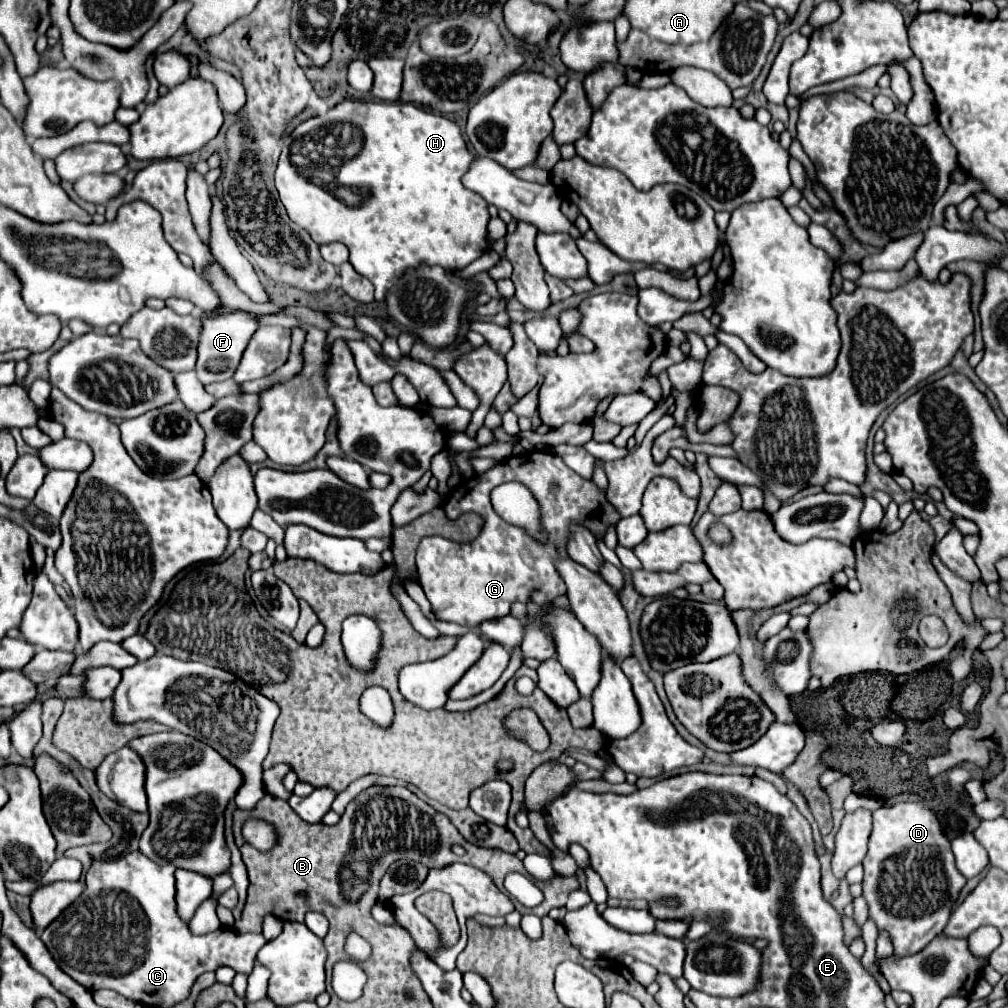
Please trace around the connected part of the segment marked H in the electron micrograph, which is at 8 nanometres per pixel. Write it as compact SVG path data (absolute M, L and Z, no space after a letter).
M397 101L397 103L369 103L369 113L325 113L325 115L311 117L311 119L303 121L301 125L295 127L293 133L285 135L283 151L279 157L277 171L275 171L275 187L279 191L281 203L287 209L289 219L293 223L297 223L299 227L303 227L317 245L327 245L327 243L335 243L335 241L343 243L351 251L353 269L373 283L375 299L385 301L389 287L393 283L397 283L409 267L417 269L419 265L439 265L445 271L459 271L459 269L465 269L475 259L479 259L487 249L495 249L497 253L503 253L503 245L505 245L503 239L495 241L493 245L487 241L487 223L489 223L487 203L483 201L483 197L479 197L477 193L471 193L461 183L461 177L463 177L463 173L467 173L471 161L473 161L473 153L467 149L459 127L453 121L449 121L447 117L429 113L425 109L419 109L415 105L407 105L401 101Z

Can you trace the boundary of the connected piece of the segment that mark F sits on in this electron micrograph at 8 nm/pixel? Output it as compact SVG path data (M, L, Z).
M231 313L231 315L223 315L223 317L215 317L215 319L207 319L203 321L203 329L201 329L201 341L199 341L199 359L197 359L197 377L203 385L215 383L215 381L225 381L229 377L233 377L241 355L251 339L251 335L255 333L257 323L255 319L251 321L247 313Z

